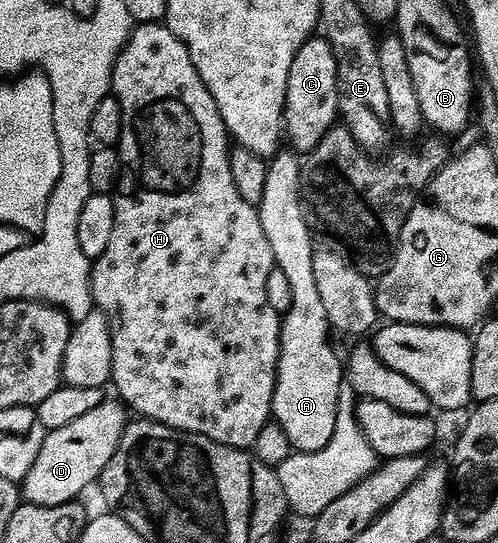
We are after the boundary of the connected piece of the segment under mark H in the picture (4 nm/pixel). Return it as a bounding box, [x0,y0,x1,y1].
[91,22,281,450]

